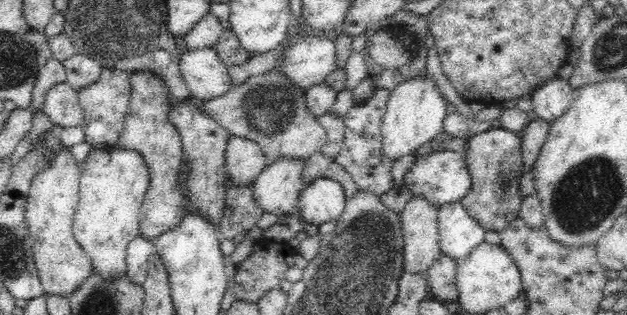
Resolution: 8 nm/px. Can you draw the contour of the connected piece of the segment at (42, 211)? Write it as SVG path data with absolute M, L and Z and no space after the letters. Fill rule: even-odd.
M61 149L45 167L38 169L25 204L25 221L33 238L32 249L44 295L57 293L69 297L92 272L91 257L81 248L72 230L79 201L78 167L70 149Z

